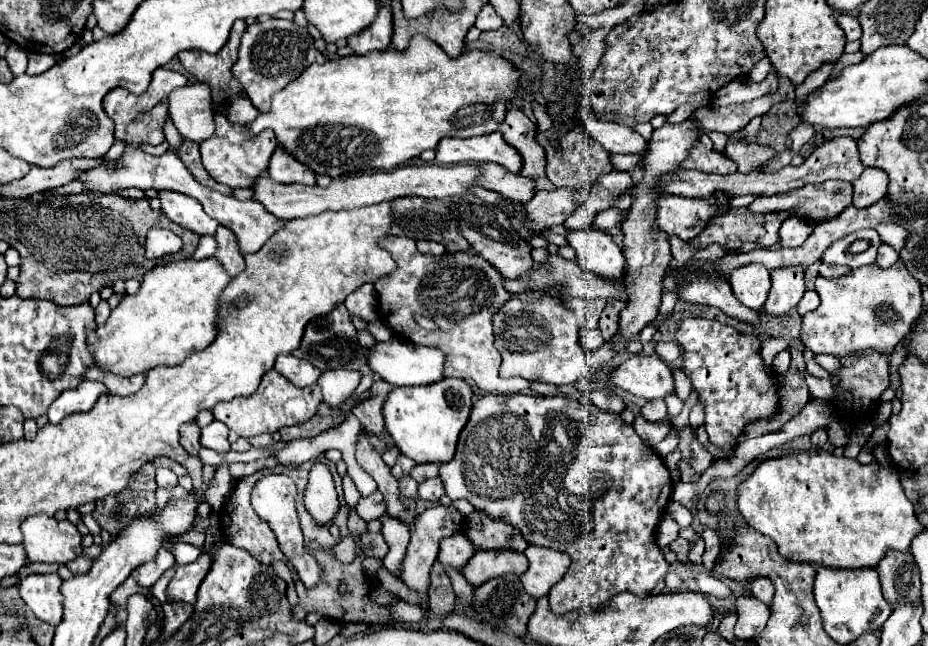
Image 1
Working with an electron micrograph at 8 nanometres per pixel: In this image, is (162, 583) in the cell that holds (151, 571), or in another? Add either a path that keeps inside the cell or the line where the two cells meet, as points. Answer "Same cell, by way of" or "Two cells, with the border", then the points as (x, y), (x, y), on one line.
Two cells, with the border (151, 589), (152, 586), (156, 584), (156, 582), (168, 569), (175, 567)

